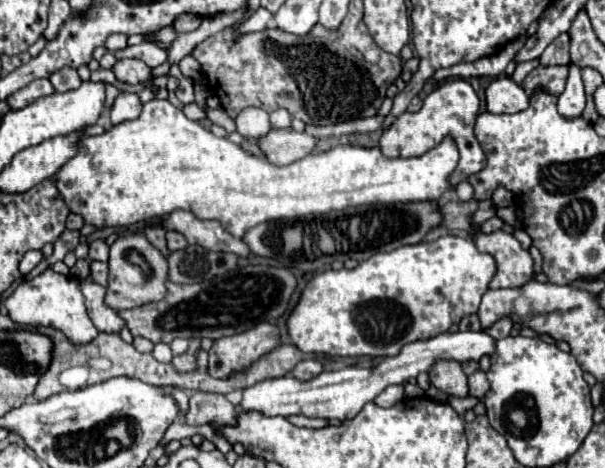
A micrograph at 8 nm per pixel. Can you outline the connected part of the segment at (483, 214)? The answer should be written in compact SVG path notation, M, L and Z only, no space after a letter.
M485 201L485 203L481 203L481 207L471 215L471 223L473 223L473 225L481 225L481 223L485 223L487 219L491 219L491 217L495 217L495 215L497 215L497 213L495 213L491 201Z

